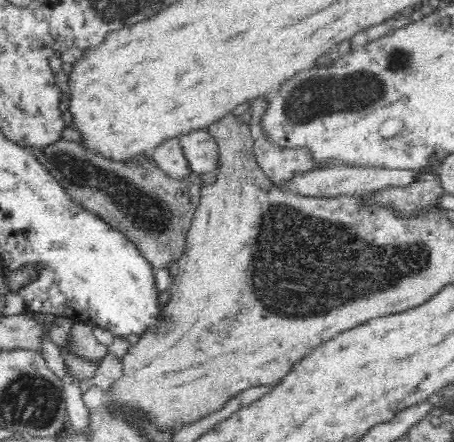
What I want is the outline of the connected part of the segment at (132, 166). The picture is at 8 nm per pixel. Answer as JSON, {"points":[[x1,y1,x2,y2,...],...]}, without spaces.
{"points":[[66,137,43,146,26,144,24,148,62,186,73,204,94,213,126,235,155,268,168,266,172,259,179,259,182,255,185,235,199,202,199,186,196,183,186,184,183,179,170,177,160,168,152,154,128,162,114,163,90,155,78,147,76,142,66,140]]}

